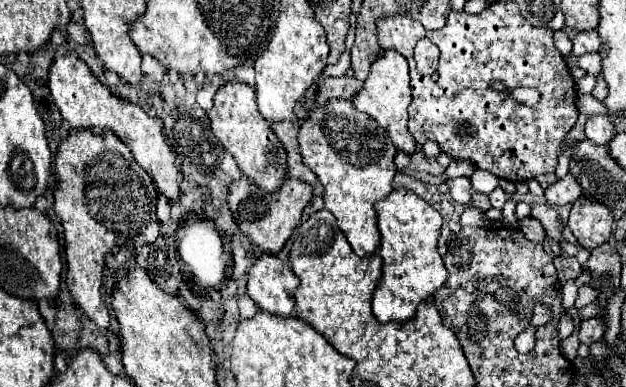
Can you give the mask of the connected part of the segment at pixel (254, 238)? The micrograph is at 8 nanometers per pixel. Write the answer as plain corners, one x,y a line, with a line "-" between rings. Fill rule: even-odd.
241,178
231,184
227,200
235,224
249,238
249,242
263,248
263,252
267,254
277,254
289,240
295,226
299,224
303,208
309,204
311,198
313,198
313,188
295,178
287,178
283,186
273,194
261,192
255,184
251,184
251,180

